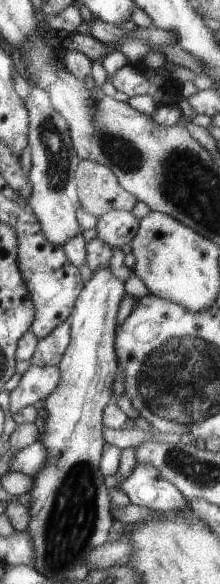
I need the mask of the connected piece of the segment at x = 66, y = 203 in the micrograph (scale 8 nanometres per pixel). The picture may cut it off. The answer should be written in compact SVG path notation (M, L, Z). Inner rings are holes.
M33 84L29 92L24 100L30 121L28 143L31 146L31 170L28 178L32 192L27 205L35 212L45 239L53 247L62 249L67 240L80 234L77 213L82 205L78 196L76 167L81 159L74 150L68 123L53 107L50 93Z

